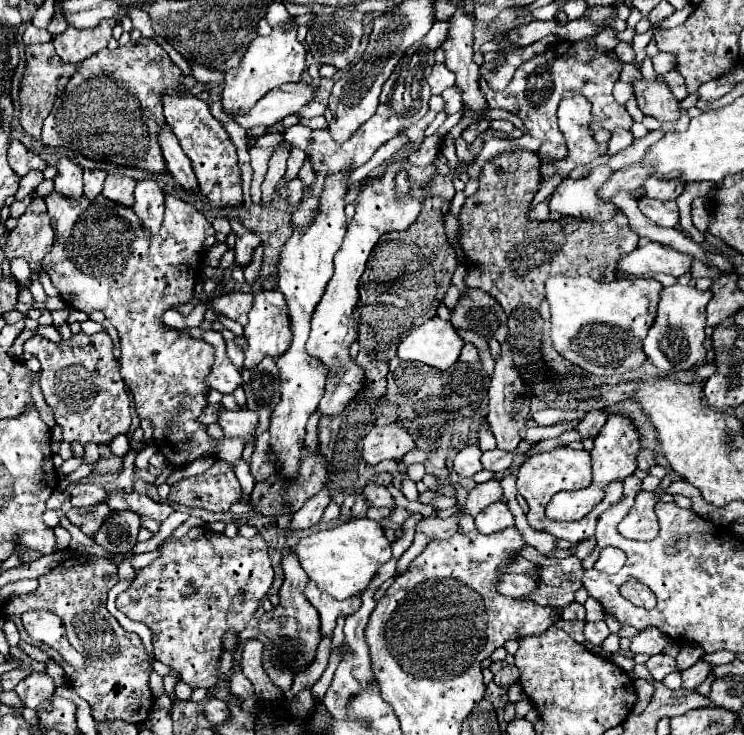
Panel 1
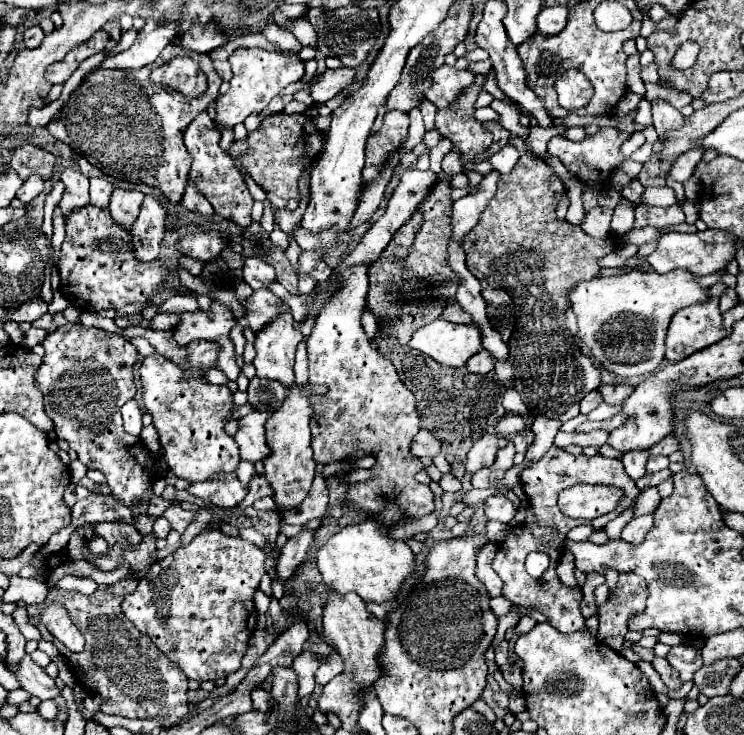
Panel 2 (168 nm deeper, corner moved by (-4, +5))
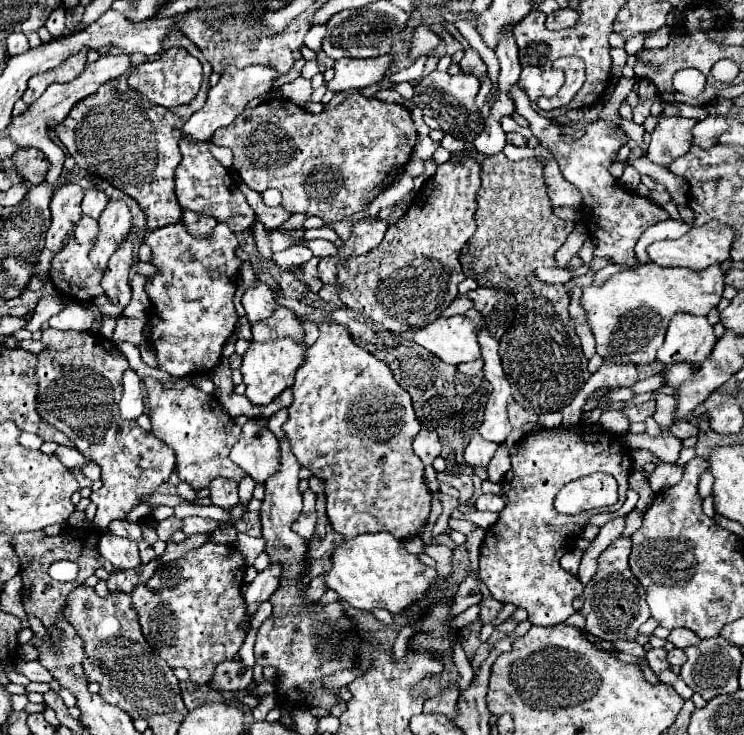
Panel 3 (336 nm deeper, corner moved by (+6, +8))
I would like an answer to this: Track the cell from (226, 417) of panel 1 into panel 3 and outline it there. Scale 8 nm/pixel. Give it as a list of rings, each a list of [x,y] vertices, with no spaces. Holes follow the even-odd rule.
[[[250,418],[242,426],[242,436],[234,444],[234,448],[230,452],[230,460],[234,464],[238,464],[246,474],[250,474],[254,478],[254,482],[266,482],[266,476],[272,476],[278,470],[278,440],[268,428],[260,426],[254,418]]]

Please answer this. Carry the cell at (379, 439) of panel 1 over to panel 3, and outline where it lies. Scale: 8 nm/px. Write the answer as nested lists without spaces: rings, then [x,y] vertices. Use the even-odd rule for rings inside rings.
[[[420,430],[418,436],[414,438],[412,442],[412,448],[414,452],[418,454],[418,458],[428,466],[432,464],[432,460],[440,454],[442,446],[440,446],[440,440],[438,440],[438,434],[434,430]]]

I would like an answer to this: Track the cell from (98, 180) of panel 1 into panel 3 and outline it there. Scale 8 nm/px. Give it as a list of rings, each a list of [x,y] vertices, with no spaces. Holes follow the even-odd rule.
[[[92,186],[92,188],[86,188],[86,194],[84,194],[84,200],[82,200],[82,212],[92,216],[92,218],[98,218],[102,208],[108,204],[108,196],[104,194],[104,190]]]

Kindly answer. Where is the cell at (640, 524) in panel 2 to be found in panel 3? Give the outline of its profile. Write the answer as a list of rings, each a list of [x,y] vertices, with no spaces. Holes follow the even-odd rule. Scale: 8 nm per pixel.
[[[630,536],[616,538],[600,556],[598,556],[598,572],[592,582],[584,588],[584,606],[580,614],[586,618],[586,630],[600,640],[632,640],[638,636],[638,628],[642,622],[650,618],[650,610],[646,604],[644,588],[638,578],[630,572],[628,554],[632,548]],[[618,576],[618,578],[612,578]]]

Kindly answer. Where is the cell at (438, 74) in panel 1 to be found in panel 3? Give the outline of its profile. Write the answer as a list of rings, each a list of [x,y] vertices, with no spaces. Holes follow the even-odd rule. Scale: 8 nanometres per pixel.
[[[430,72],[428,76],[420,78],[420,82],[414,86],[414,104],[426,114],[438,120],[440,128],[446,134],[452,134],[458,140],[464,140],[468,144],[474,142],[474,138],[482,132],[484,128],[484,118],[476,110],[474,98],[480,90],[480,80],[472,74],[448,74],[448,72]]]

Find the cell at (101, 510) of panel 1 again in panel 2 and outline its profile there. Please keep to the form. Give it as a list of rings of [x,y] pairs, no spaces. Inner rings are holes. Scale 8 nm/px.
[[[98,523],[96,525],[96,535],[100,535],[108,547],[112,545],[122,545],[124,549],[136,547],[142,541],[142,535],[136,531],[136,527],[130,527],[126,523]]]

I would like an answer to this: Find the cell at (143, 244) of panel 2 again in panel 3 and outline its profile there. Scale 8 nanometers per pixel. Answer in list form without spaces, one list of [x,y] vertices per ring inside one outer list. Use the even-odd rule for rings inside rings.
[[[126,236],[124,242],[118,246],[118,250],[112,254],[102,278],[102,288],[106,296],[110,298],[110,302],[118,304],[120,308],[126,308],[132,298],[128,282],[130,282],[130,270],[134,260],[136,260],[134,242],[130,236]]]

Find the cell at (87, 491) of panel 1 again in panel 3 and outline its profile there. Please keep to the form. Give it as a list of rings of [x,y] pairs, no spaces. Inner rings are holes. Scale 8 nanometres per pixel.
[[[114,520],[114,522],[110,522],[108,530],[110,530],[112,534],[122,536],[122,538],[142,540],[142,530],[140,530],[140,526],[134,524],[134,522],[128,522],[128,520]]]

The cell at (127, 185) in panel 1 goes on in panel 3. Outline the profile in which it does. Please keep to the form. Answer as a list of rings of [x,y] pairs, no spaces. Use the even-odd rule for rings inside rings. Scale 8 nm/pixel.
[[[110,200],[98,218],[98,224],[100,234],[90,252],[90,260],[94,260],[94,264],[104,270],[106,260],[114,254],[114,248],[118,248],[118,240],[122,240],[122,236],[126,236],[126,232],[130,230],[132,214],[128,204],[124,200]]]

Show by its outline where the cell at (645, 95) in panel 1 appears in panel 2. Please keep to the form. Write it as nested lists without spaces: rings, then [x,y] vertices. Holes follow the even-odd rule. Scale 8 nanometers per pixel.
[[[660,101],[652,107],[652,117],[654,117],[654,127],[656,127],[658,135],[664,135],[664,131],[672,131],[672,129],[684,125],[684,117],[680,115],[680,111],[670,107],[664,101]]]

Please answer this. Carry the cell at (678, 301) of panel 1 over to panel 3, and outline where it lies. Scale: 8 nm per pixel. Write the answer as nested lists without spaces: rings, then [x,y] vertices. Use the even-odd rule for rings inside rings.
[[[678,312],[668,324],[666,340],[658,350],[658,360],[662,364],[700,362],[712,352],[714,344],[714,328],[706,318]]]

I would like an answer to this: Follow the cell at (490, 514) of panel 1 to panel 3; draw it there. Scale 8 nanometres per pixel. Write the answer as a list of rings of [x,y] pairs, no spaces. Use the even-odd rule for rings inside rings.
[[[482,494],[476,498],[474,504],[478,510],[488,510],[488,512],[502,512],[504,508],[504,500],[496,494]]]

